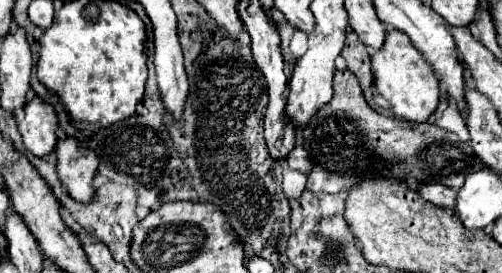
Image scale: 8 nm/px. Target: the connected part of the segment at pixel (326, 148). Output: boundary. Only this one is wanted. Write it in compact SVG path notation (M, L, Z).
M336 71L332 101L314 115L314 121L302 131L302 137L302 147L310 153L310 161L314 161L306 183L310 191L342 193L362 181L378 177L402 181L410 177L416 185L436 181L460 189L468 173L484 167L470 143L460 141L456 133L430 123L414 125L396 117L384 117L370 109L356 75L350 71Z

